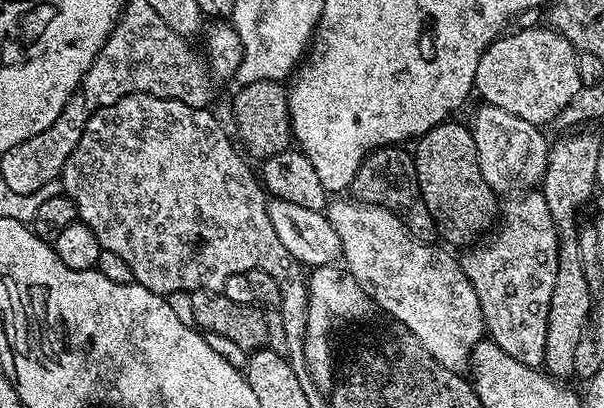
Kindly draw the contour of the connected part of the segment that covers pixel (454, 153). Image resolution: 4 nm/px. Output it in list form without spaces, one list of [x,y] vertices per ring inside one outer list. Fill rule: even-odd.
[[[453,122],[435,125],[435,129],[416,140],[414,147],[417,148],[412,148],[411,154],[423,205],[427,205],[440,238],[445,238],[446,244],[454,243],[465,249],[477,241],[472,239],[479,238],[489,226],[494,226],[499,215],[499,195],[483,181],[483,173],[479,173],[472,130],[466,124],[464,127]]]

